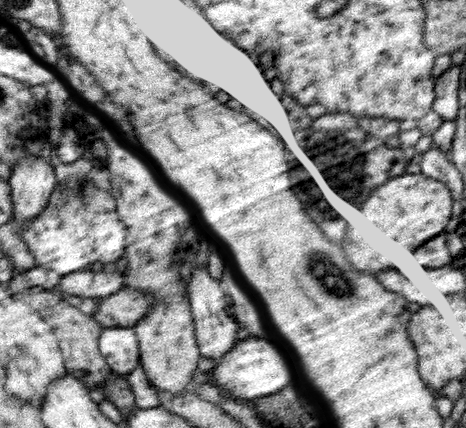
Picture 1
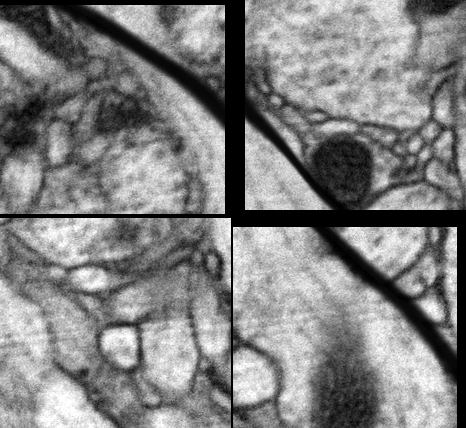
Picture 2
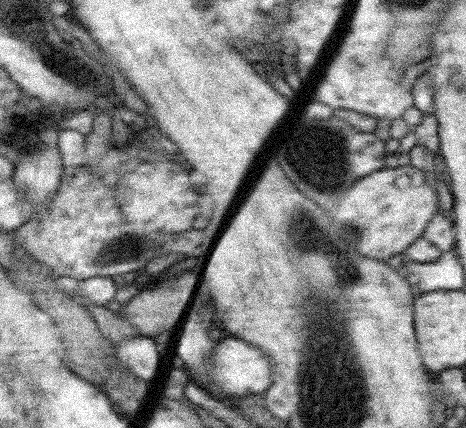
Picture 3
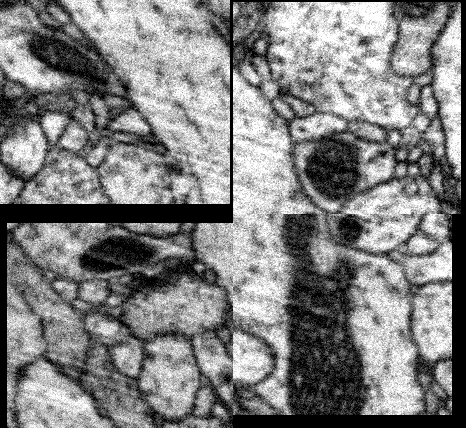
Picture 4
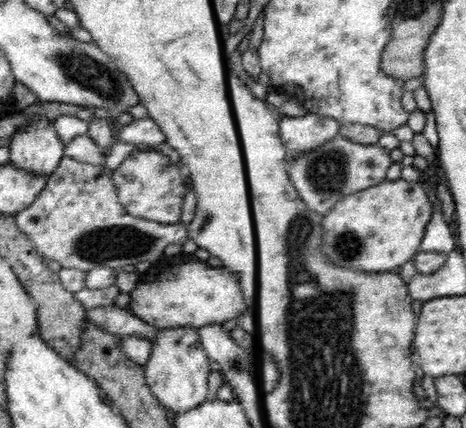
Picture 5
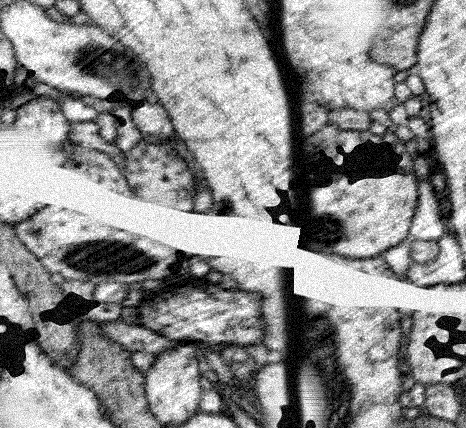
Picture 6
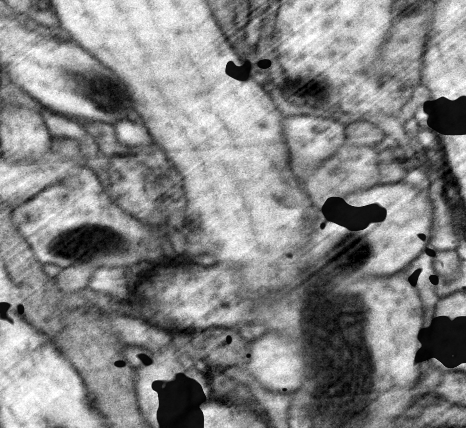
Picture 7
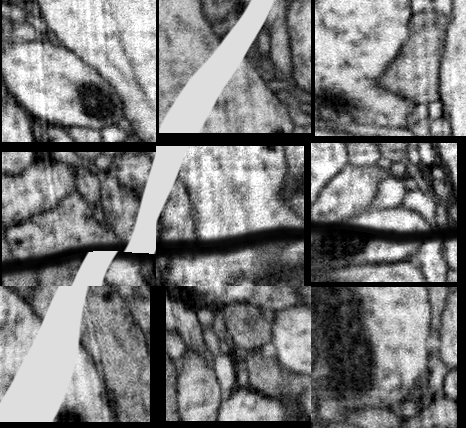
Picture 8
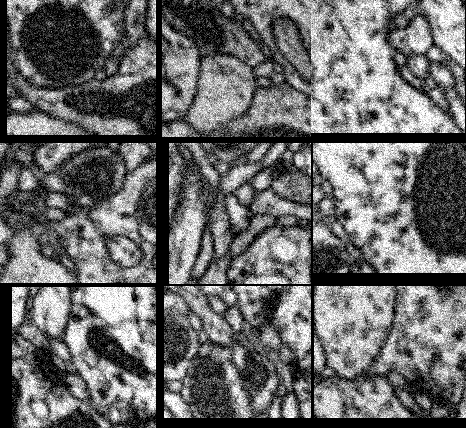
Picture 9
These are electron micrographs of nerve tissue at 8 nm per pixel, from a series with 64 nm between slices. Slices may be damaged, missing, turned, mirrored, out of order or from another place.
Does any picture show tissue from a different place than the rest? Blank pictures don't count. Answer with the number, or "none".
9

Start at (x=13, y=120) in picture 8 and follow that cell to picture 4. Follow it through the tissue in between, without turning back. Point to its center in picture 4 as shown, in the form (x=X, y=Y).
(x=23, y=149)

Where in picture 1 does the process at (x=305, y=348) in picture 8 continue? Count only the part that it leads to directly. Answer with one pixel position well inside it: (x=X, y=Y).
(x=254, y=369)

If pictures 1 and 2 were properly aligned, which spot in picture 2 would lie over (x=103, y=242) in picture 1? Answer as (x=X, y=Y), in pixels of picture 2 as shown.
(x=101, y=239)

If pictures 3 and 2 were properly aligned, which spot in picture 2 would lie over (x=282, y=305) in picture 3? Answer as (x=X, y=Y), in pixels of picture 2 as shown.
(x=295, y=309)

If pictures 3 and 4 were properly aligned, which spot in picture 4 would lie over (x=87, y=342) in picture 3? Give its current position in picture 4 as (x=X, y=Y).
(x=76, y=344)

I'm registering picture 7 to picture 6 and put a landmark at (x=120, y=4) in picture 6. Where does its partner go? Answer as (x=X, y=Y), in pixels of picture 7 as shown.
(x=100, y=26)

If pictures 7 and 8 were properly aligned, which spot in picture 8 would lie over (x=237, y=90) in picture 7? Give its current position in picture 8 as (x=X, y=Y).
(x=252, y=98)

